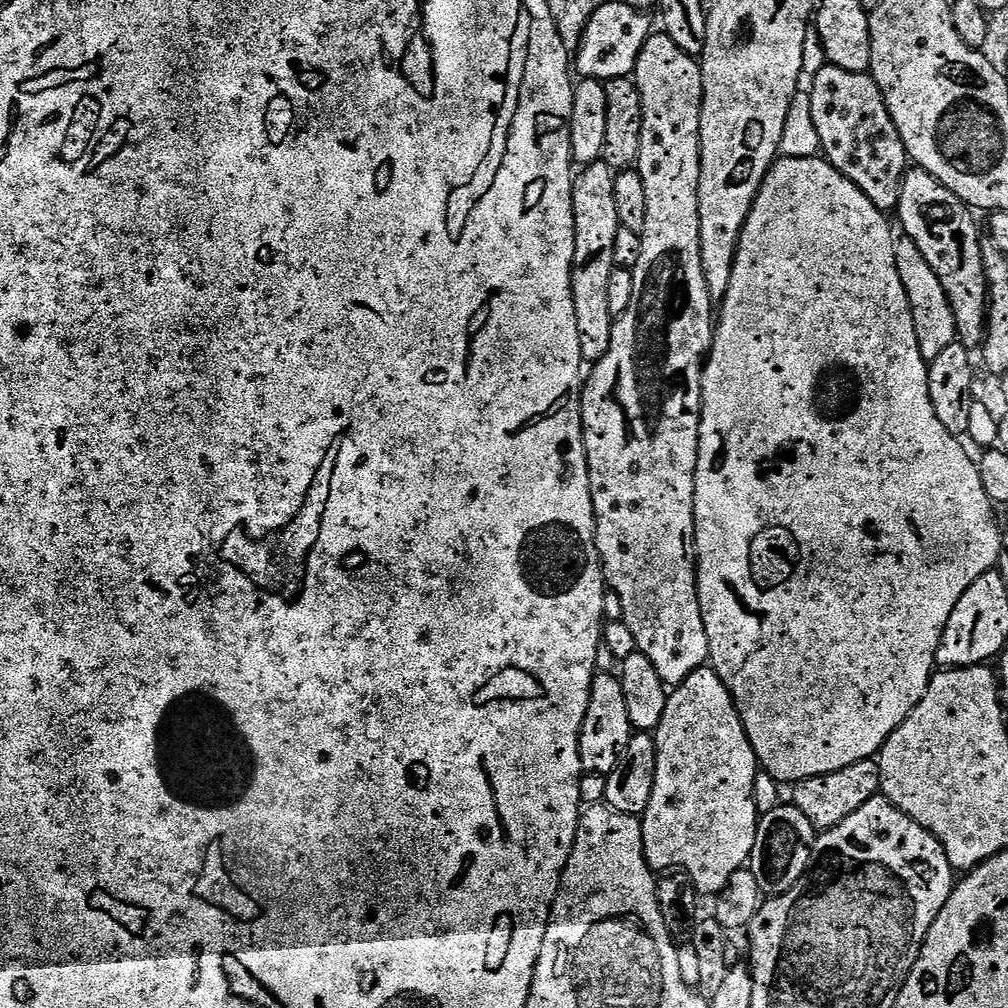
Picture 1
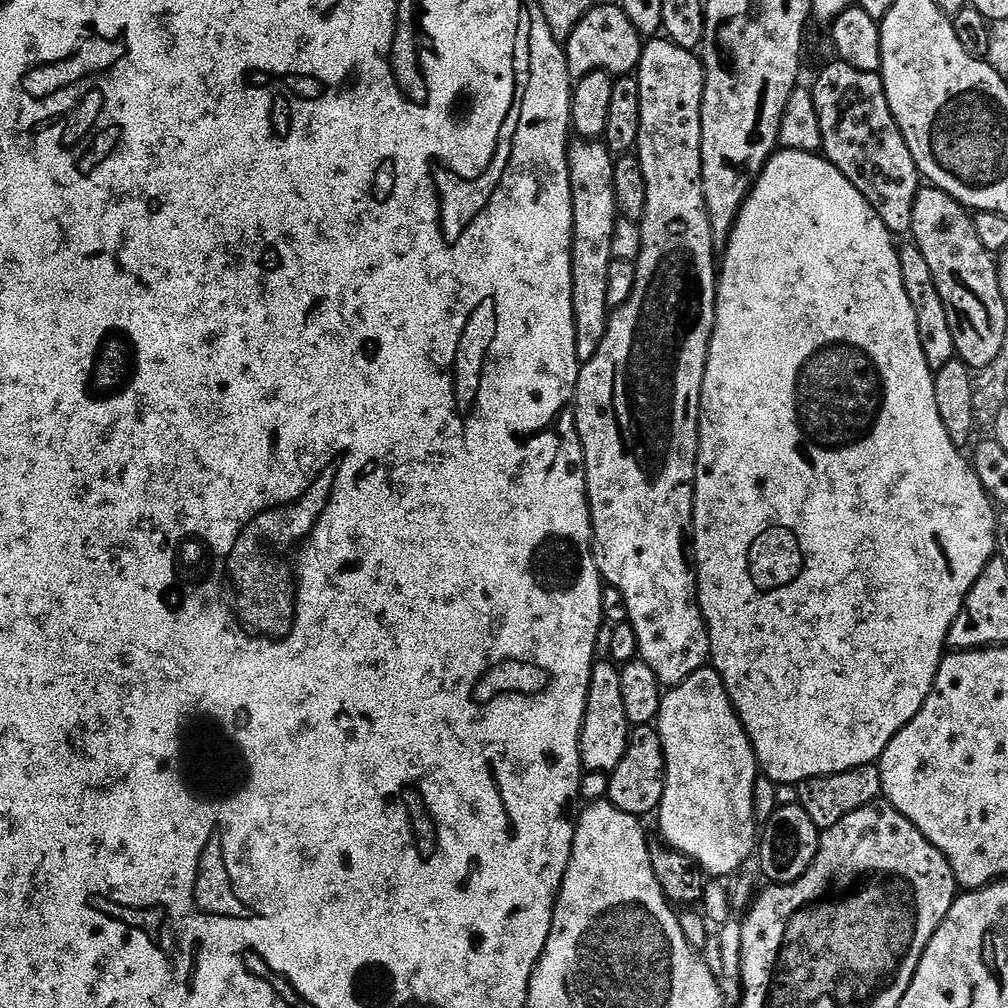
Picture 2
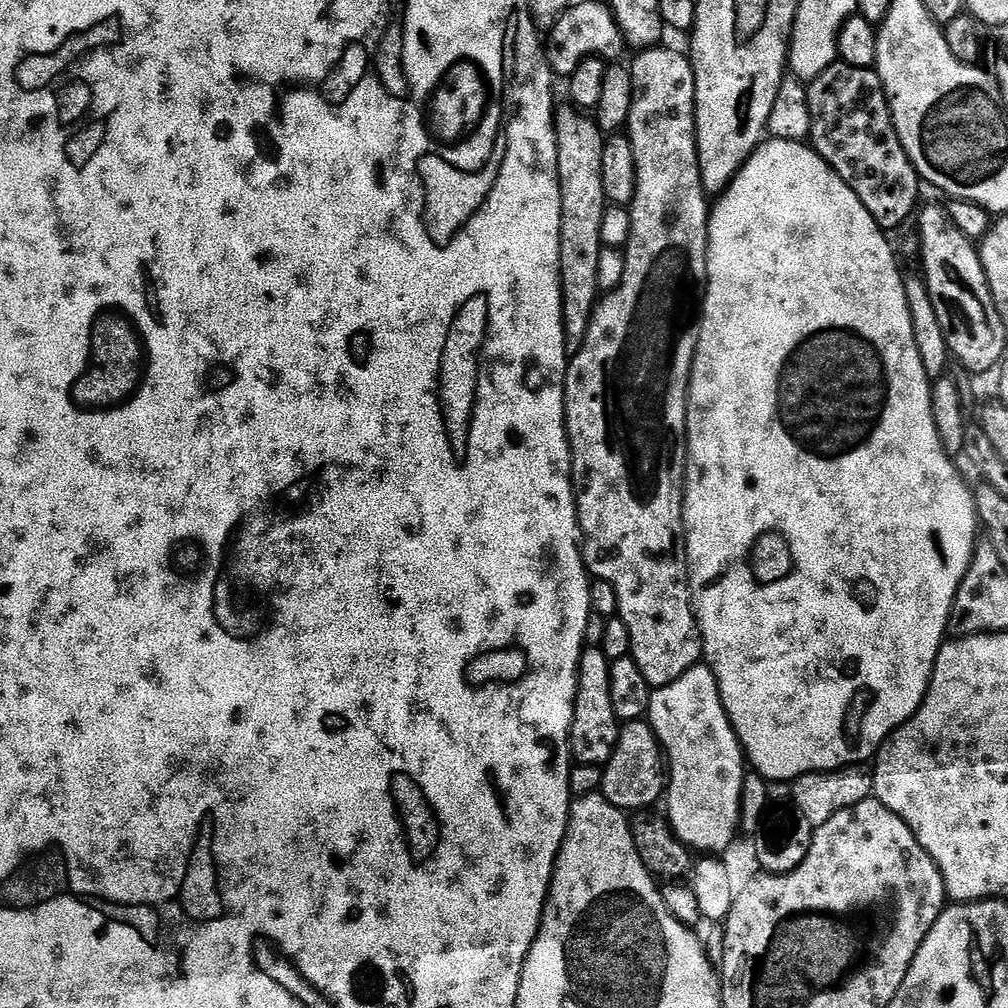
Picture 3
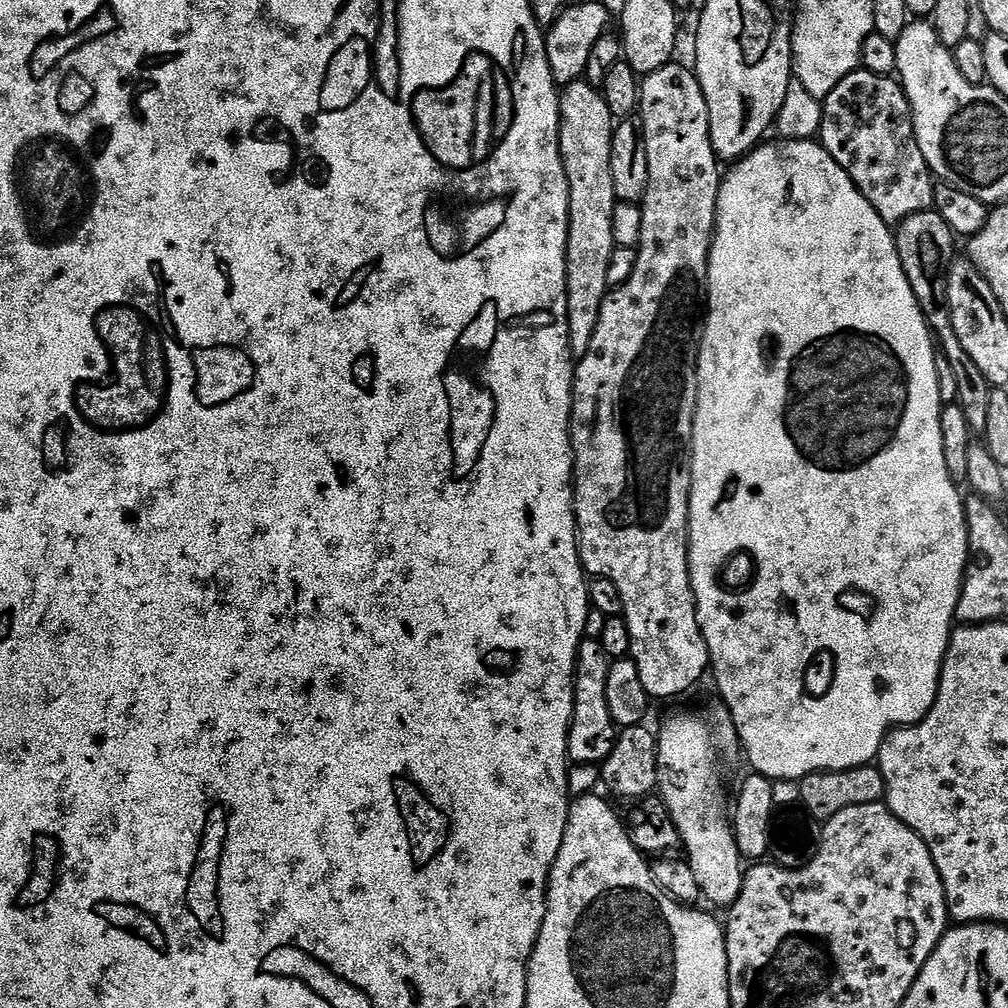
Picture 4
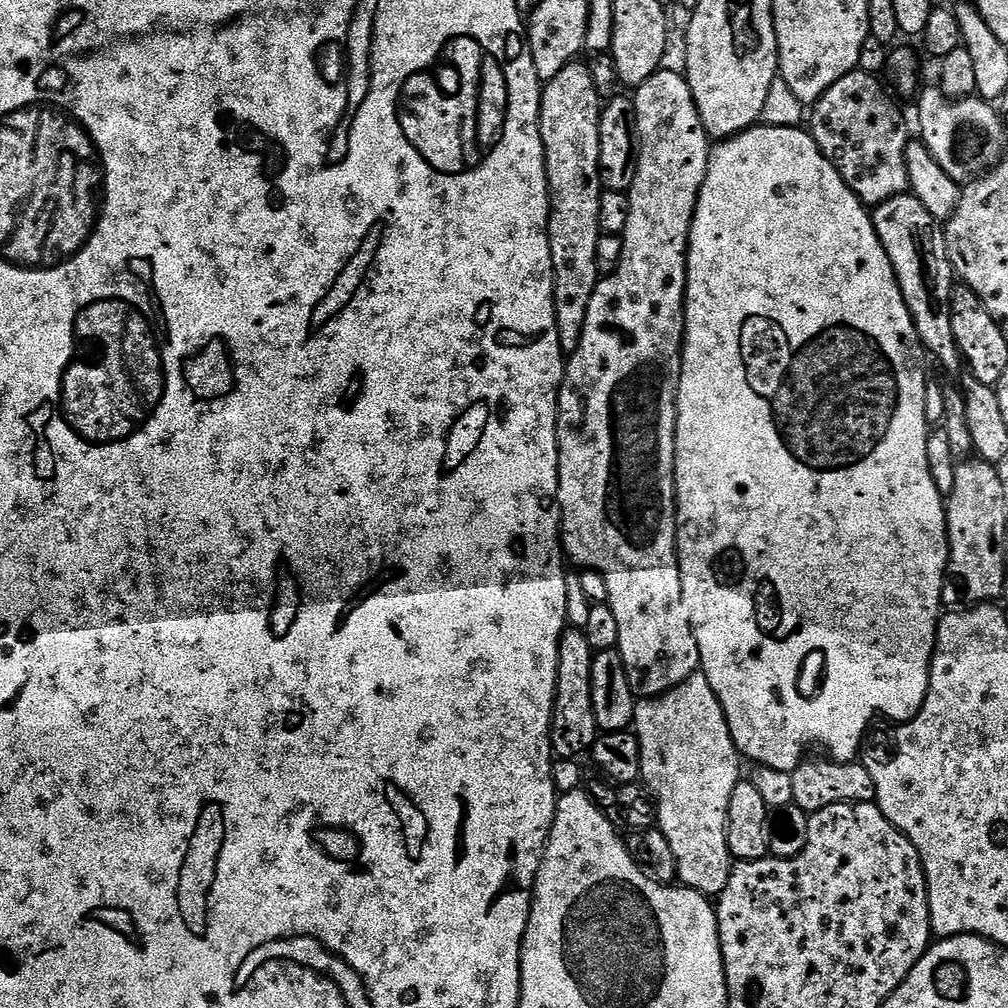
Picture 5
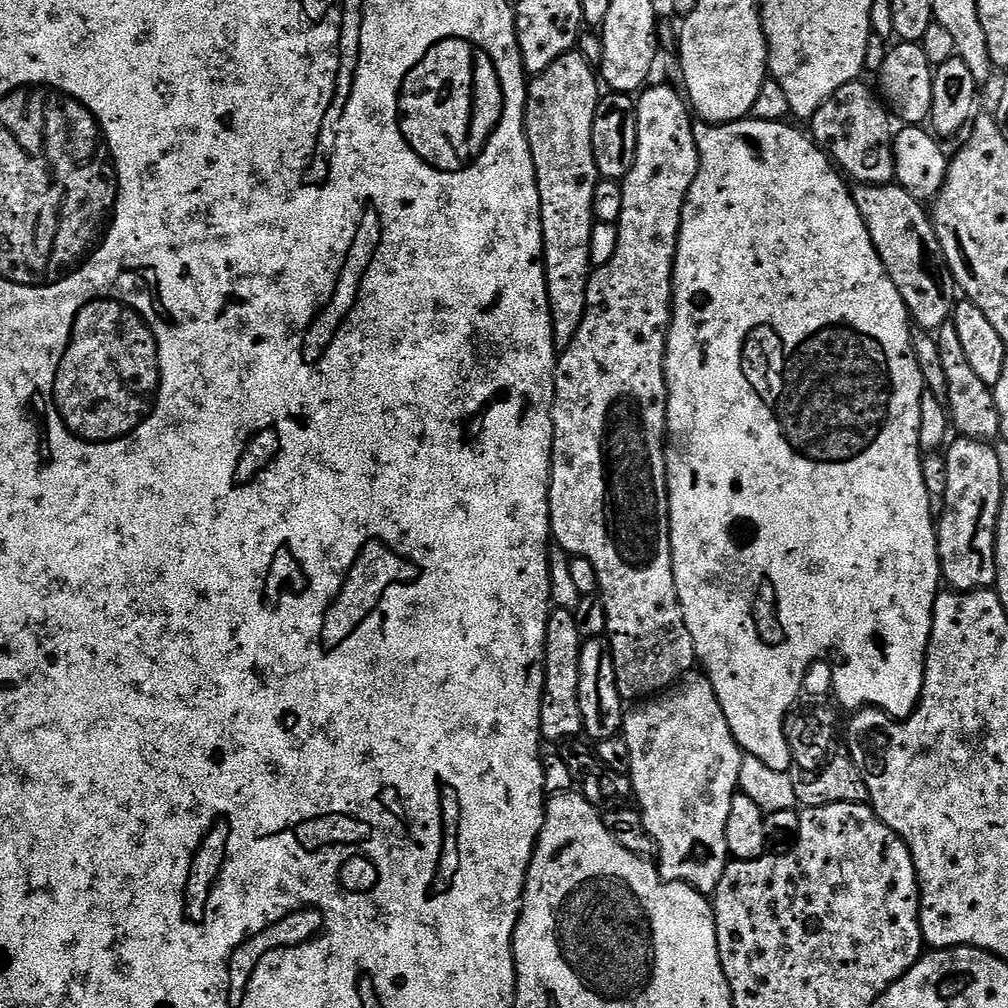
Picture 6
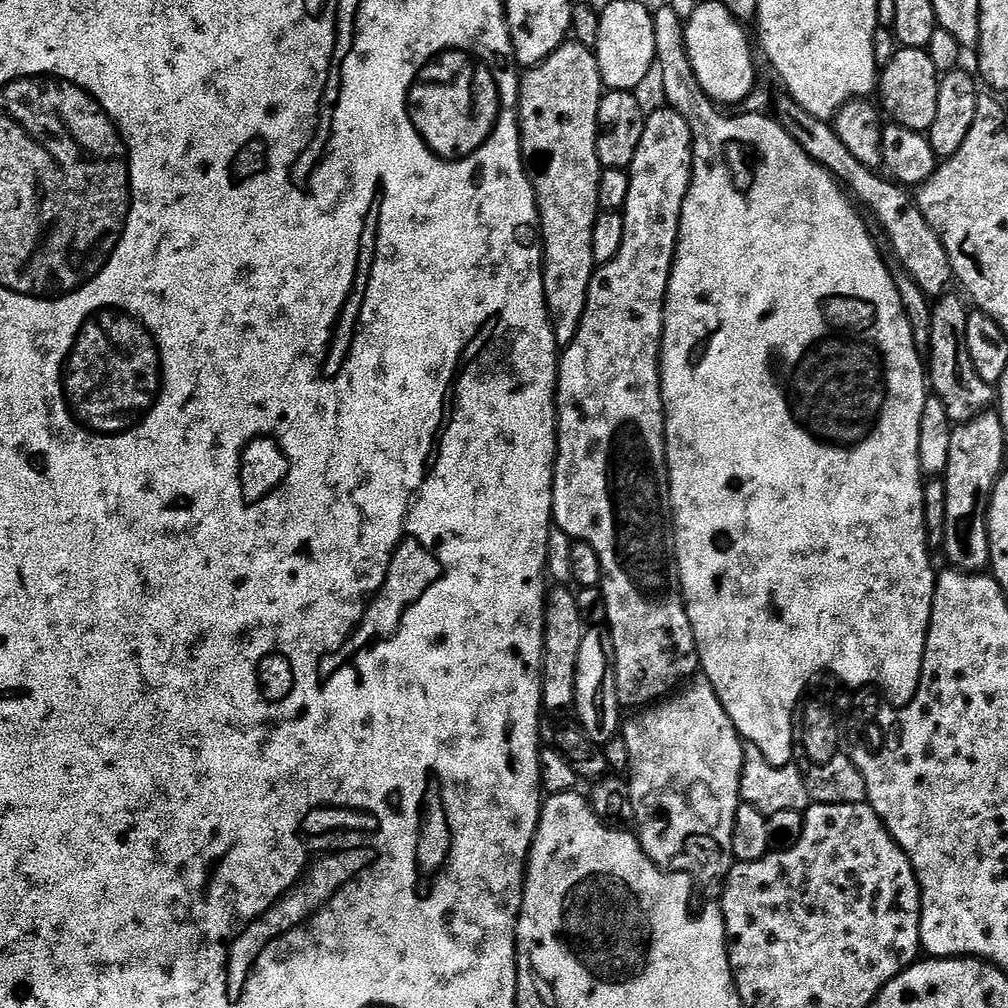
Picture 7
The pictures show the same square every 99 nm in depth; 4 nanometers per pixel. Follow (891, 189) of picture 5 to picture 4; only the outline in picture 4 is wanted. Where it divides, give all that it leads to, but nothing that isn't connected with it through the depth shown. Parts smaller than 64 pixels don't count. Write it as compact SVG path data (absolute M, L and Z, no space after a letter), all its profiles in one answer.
M857 70L846 74L840 81L830 90L828 96L823 97L820 105L821 124L818 133L819 143L824 145L824 149L834 158L834 162L838 162L838 166L842 166L842 170L846 170L846 174L854 182L854 186L866 198L866 202L870 202L870 206L874 206L874 210L883 220L889 222L899 222L907 216L912 216L915 212L927 212L932 208L932 194L934 191L934 177L928 171L928 163L926 158L922 158L922 150L916 141L916 135L912 129L912 111L908 108L908 100L904 97L904 90L900 86L899 79L892 76L879 76L873 72Z

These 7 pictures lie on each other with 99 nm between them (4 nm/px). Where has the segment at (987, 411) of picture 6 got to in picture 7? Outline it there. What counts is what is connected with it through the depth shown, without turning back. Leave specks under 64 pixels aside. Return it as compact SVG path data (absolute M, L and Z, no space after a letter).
M945 294L939 297L931 309L932 337L927 345L928 351L930 351L928 377L931 391L947 405L948 412L953 417L966 421L993 405L996 390L993 385L980 379L980 375L974 370L974 362L965 359L968 351L966 322L968 321L969 309L964 308L963 302L952 295Z

